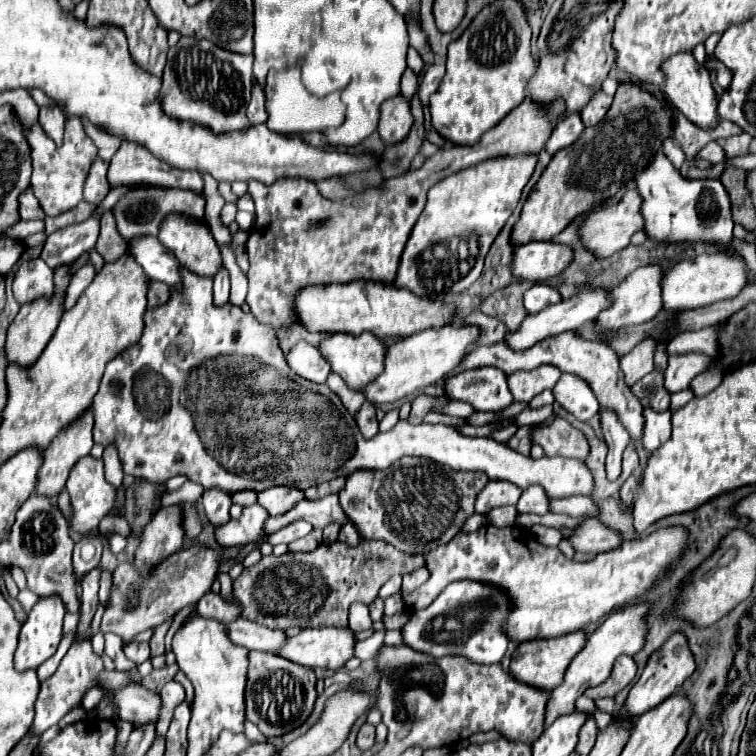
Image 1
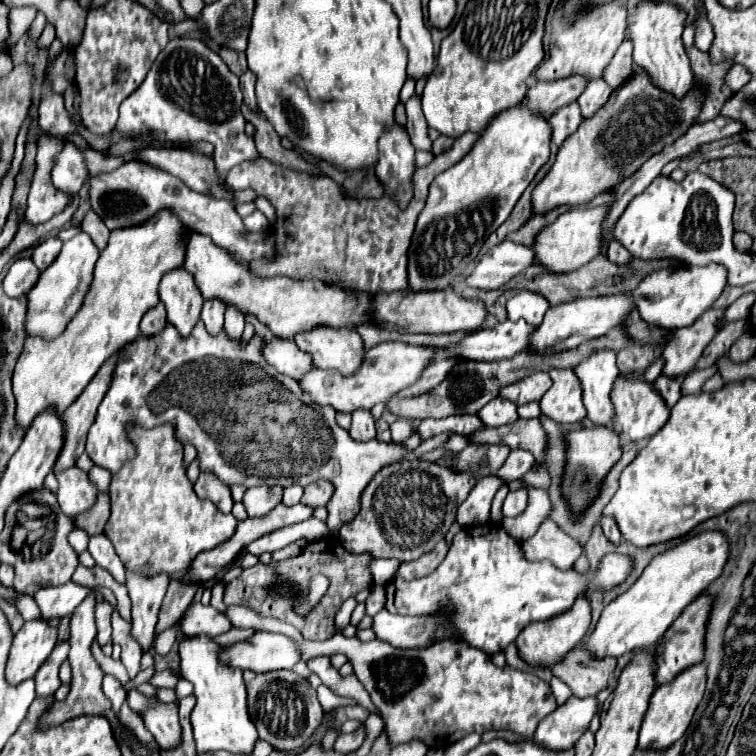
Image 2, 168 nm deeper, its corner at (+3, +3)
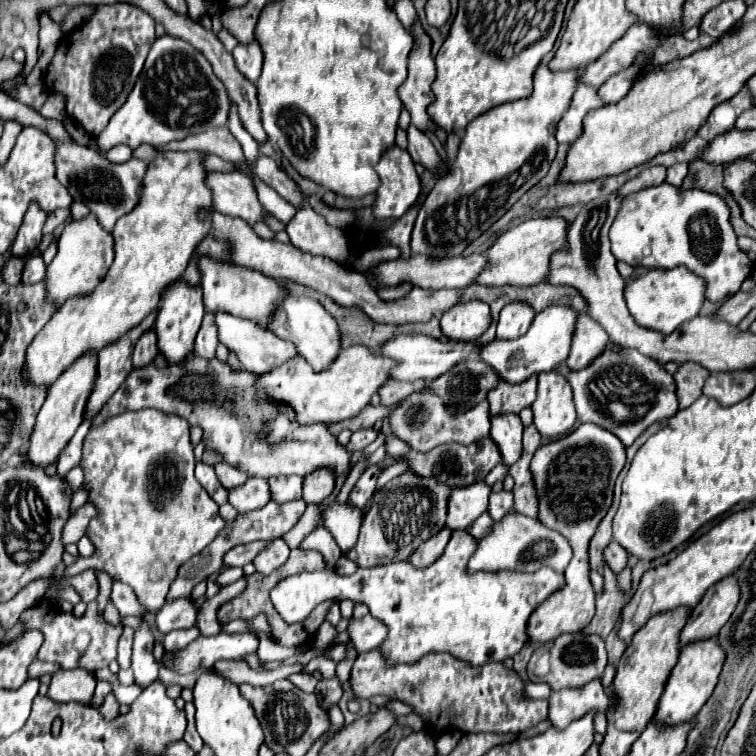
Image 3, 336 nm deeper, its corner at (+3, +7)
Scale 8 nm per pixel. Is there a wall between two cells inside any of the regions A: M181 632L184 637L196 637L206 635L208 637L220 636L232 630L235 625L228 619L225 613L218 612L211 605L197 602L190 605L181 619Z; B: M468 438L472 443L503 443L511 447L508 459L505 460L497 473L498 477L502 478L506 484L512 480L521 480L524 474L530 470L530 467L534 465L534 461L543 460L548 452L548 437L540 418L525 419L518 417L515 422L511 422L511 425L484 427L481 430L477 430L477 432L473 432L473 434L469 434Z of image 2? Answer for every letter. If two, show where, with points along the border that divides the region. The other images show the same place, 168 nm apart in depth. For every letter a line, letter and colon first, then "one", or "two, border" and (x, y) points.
A: one
B: two, border (511, 450), (515, 448), (524, 449), (535, 459)

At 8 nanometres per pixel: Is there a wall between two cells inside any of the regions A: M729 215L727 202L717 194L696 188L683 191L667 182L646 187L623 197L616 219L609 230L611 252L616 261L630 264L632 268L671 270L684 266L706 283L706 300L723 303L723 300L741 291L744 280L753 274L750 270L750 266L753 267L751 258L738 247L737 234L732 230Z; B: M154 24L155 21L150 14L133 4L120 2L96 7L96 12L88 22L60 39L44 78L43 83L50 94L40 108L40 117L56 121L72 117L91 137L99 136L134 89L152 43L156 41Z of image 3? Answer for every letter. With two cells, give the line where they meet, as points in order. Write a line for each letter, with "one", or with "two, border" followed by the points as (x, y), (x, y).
A: one
B: two, border (50, 93), (56, 91), (63, 97), (65, 102), (64, 111), (67, 116)

